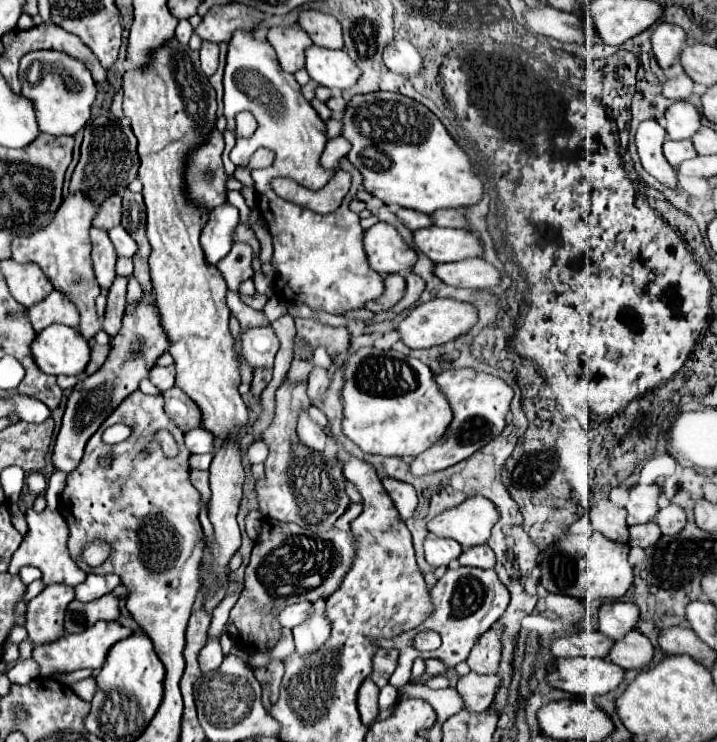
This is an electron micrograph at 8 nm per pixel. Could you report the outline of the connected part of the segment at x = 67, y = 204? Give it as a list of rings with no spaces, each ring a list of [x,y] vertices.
[[[68,193],[68,197],[58,207],[54,221],[44,229],[28,235],[28,237],[14,237],[12,241],[12,259],[18,263],[38,263],[44,275],[52,281],[54,289],[66,293],[70,301],[80,311],[80,327],[78,331],[90,339],[100,331],[100,319],[94,309],[94,299],[100,295],[100,285],[94,277],[94,267],[90,259],[90,227],[92,219],[98,213],[100,205],[94,205],[90,197],[84,193]]]

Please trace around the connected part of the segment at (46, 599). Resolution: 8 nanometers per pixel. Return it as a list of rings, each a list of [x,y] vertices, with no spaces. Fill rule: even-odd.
[[[48,585],[44,591],[34,597],[28,605],[26,623],[28,637],[38,643],[52,643],[60,639],[64,629],[64,613],[68,605],[74,601],[74,589],[68,585]]]

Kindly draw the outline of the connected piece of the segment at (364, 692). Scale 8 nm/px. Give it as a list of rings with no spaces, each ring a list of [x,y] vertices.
[[[370,677],[362,683],[358,691],[358,711],[360,711],[364,725],[372,725],[378,717],[378,693],[380,689]]]

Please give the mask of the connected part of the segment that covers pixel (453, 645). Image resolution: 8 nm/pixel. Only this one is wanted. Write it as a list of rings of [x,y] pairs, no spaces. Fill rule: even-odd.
[[[456,567],[456,569],[448,569],[438,583],[432,587],[430,591],[430,599],[432,599],[432,613],[430,617],[426,617],[422,621],[422,625],[410,629],[408,633],[400,633],[394,639],[382,639],[380,647],[384,649],[398,649],[400,651],[400,661],[398,667],[394,671],[394,675],[390,677],[390,683],[394,687],[402,687],[408,683],[410,677],[410,669],[412,669],[412,661],[416,657],[422,659],[442,659],[448,667],[454,667],[456,663],[464,661],[470,653],[470,649],[474,647],[474,643],[480,639],[480,635],[484,631],[488,631],[506,611],[508,603],[510,603],[510,593],[508,589],[498,581],[496,573],[492,569],[478,569],[478,567]],[[420,631],[436,631],[442,637],[442,645],[436,651],[416,651],[412,647],[416,633]]]

